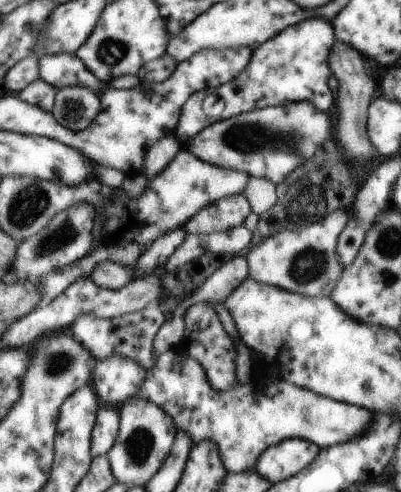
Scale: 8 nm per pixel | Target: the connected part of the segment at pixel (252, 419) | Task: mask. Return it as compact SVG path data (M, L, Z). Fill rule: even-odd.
M183 348L170 349L160 353L156 364L151 369L146 370L146 379L141 384L138 396L144 400L152 401L159 405L168 416L172 417L175 428L186 431L192 440L214 440L220 444L220 456L224 456L224 468L228 472L244 472L250 470L258 456L264 452L264 448L278 444L280 440L304 439L314 442L322 449L331 447L362 436L370 424L372 424L372 412L358 408L351 404L342 404L322 395L310 392L299 386L287 383L276 382L273 384L261 384L252 386L251 383L237 382L225 391L216 391L206 380L205 372L194 359L188 357Z

